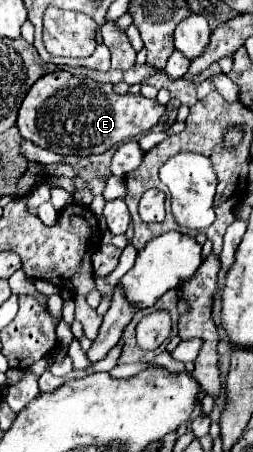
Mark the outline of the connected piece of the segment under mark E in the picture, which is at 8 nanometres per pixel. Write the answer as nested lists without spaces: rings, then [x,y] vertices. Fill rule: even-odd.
[[[55,70],[41,76],[27,92],[19,108],[17,128],[25,140],[51,152],[63,156],[91,156],[103,154],[123,140],[133,140],[145,130],[153,130],[165,114],[165,106],[159,106],[155,100],[143,98],[141,94],[121,96],[113,92],[111,84],[81,80],[65,70]]]

